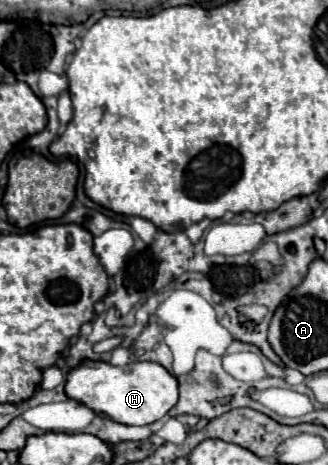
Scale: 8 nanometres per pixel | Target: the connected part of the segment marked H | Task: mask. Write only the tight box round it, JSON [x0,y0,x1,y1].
[64,360,178,426]

